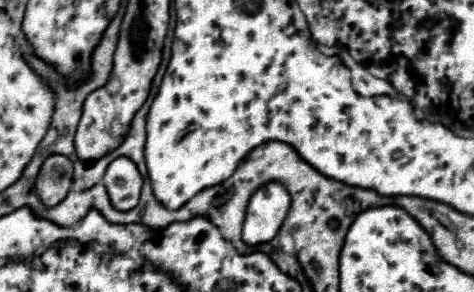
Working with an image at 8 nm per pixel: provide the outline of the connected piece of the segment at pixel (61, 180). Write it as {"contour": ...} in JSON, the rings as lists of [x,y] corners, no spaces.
{"contour":[[[53,154],[43,162],[35,188],[45,206],[55,206],[67,196],[71,182],[73,182],[73,162],[67,156]]]}

